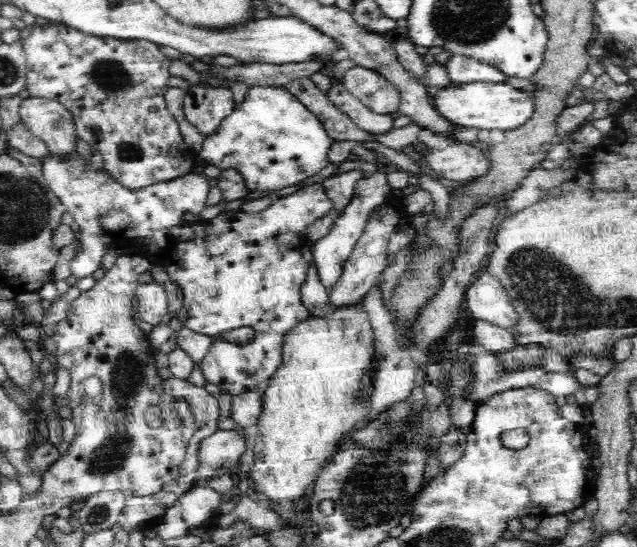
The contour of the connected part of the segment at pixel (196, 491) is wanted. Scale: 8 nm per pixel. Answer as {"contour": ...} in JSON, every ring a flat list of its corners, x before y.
{"contour":[[197,483,184,492,179,501,181,503,181,515,188,529,201,526,205,521,215,517,215,511,225,499,212,487,205,487]]}

